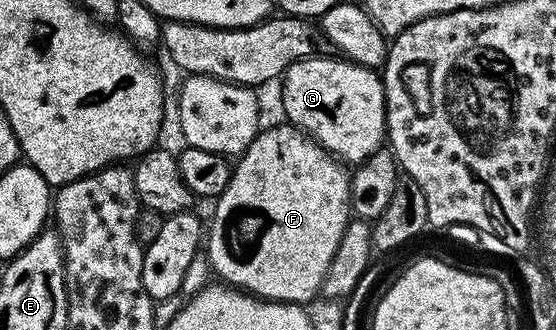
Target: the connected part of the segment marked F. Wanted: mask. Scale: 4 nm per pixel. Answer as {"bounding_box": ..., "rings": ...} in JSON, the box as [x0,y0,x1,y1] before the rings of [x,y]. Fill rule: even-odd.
{"bounding_box":[207,123,351,303],"rings":[[[280,123],[281,125],[273,125],[262,128],[258,132],[249,148],[240,154],[239,160],[236,162],[233,170],[233,178],[229,180],[227,191],[223,191],[216,198],[217,210],[213,213],[213,226],[207,229],[207,245],[209,241],[209,262],[208,268],[214,274],[217,273],[222,282],[227,285],[234,286],[246,293],[252,293],[255,297],[260,297],[267,301],[288,301],[290,303],[306,303],[313,296],[321,293],[321,284],[325,278],[327,267],[331,267],[331,259],[335,259],[335,251],[339,251],[339,239],[343,239],[343,233],[351,220],[349,186],[350,174],[345,174],[346,166],[342,164],[338,158],[332,153],[317,144],[307,133],[301,132],[295,125],[288,123]]]}

